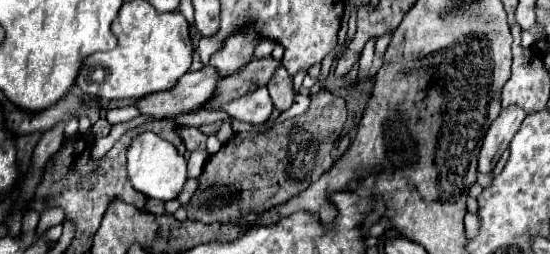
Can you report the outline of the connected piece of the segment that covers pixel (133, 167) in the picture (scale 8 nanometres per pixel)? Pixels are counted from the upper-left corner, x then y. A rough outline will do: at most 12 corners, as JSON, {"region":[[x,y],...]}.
{"region":[[146,131],[126,168],[134,190],[162,202],[188,180],[186,158]]}

